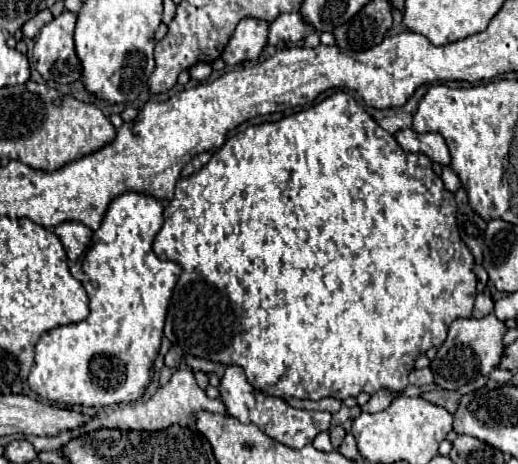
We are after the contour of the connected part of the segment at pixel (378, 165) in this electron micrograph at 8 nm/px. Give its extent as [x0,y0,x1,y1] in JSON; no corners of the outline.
[153,91,477,401]

